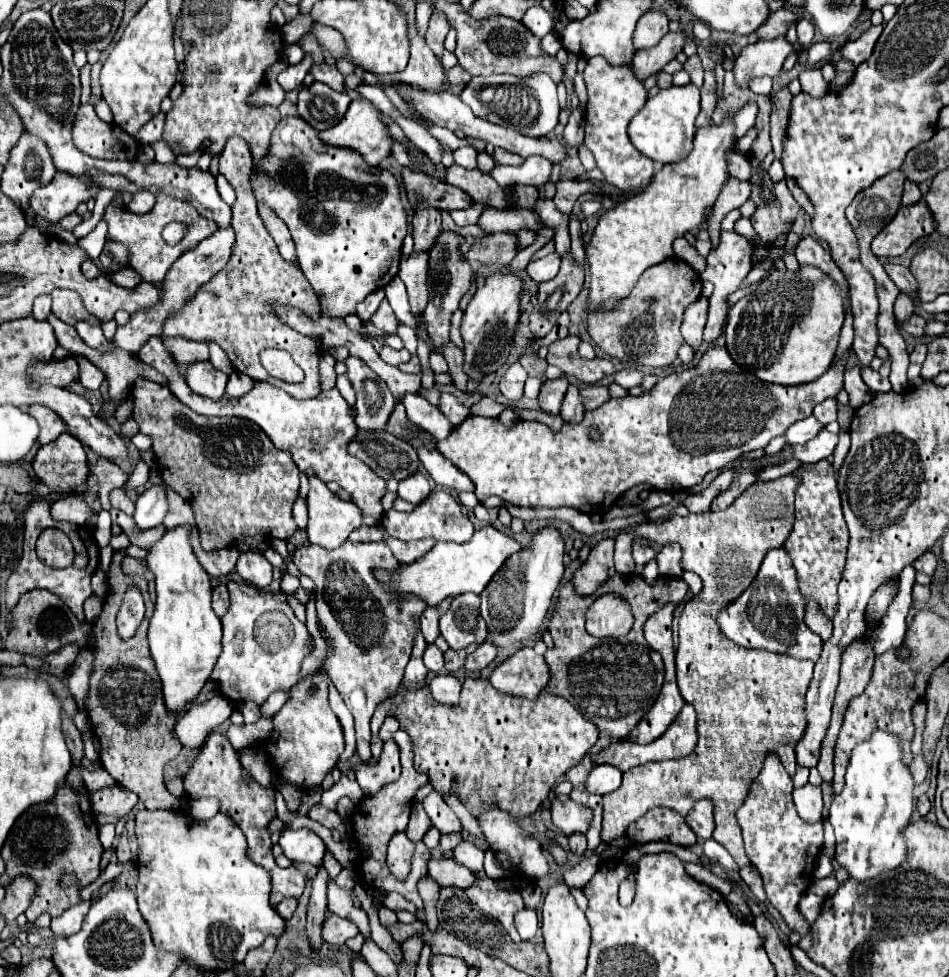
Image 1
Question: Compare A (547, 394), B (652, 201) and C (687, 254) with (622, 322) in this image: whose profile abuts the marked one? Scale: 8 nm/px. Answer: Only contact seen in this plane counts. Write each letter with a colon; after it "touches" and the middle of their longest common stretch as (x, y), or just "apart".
A: apart
B: touches (633, 287)
C: touches (687, 263)

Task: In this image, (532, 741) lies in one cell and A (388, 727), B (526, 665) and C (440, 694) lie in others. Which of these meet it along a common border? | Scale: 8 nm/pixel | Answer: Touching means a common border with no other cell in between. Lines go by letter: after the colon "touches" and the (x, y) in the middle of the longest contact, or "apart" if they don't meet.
A: touches (398, 720)
B: touches (512, 694)
C: touches (445, 703)

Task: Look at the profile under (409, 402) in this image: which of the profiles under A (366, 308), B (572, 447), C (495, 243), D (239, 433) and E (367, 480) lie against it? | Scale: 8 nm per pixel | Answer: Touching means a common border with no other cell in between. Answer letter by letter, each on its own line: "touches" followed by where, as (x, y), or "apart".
A: apart
B: touches (446, 436)
C: apart
D: apart
E: apart

